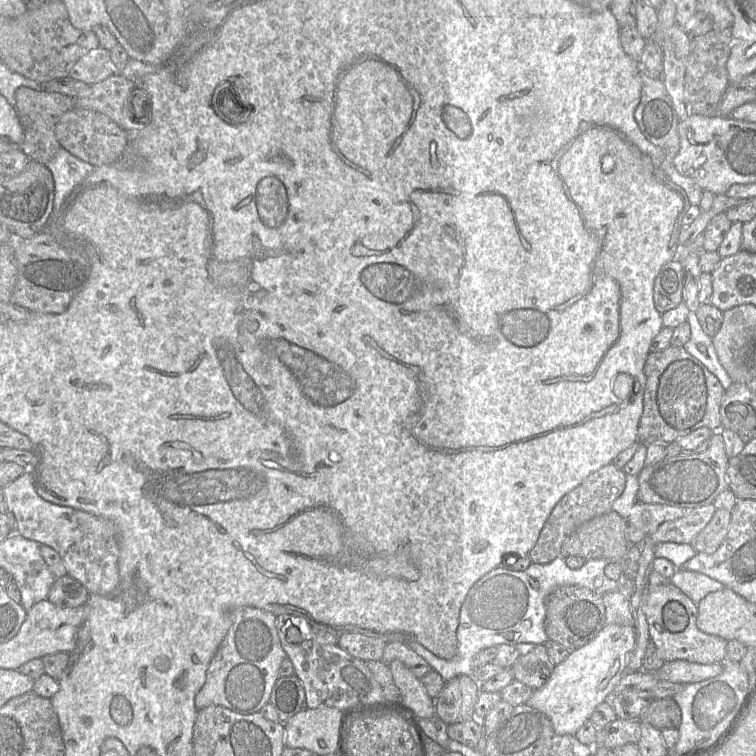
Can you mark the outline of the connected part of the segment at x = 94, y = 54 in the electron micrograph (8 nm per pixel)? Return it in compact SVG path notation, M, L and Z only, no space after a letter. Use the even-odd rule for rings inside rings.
M98 47L82 56L70 69L69 77L88 85L97 84L115 73L110 53Z

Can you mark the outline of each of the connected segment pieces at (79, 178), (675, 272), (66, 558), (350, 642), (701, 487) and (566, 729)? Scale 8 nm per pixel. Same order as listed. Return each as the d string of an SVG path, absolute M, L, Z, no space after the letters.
M60 146L56 155L45 164L54 180L53 210L60 209L71 192L94 171L94 166Z
M678 259L664 264L654 280L653 300L656 310L663 314L683 301L685 270Z
M30 471L3 487L4 498L16 520L15 533L54 549L61 557L67 575L78 580L90 594L107 595L120 582L117 528L106 518L60 506L41 498L35 490Z
M347 632L338 638L338 646L363 661L381 661L386 643L363 633Z
M714 432L709 441L705 452L665 457L656 464L644 466L637 476L637 502L694 509L713 503L722 491L729 488L726 473L729 458L720 432Z
M606 624L598 635L583 647L576 649L556 665L548 682L525 704L544 713L558 735L576 735L579 728L590 719L595 708L610 699L615 687L627 674L627 656L636 643L635 627Z

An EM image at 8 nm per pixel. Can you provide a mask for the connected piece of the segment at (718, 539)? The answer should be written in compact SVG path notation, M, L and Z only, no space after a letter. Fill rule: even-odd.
M716 510L707 526L690 543L696 552L714 553L726 538L731 518L732 511Z

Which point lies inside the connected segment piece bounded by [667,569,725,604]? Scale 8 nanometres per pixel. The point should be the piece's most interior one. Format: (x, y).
(696, 585)

